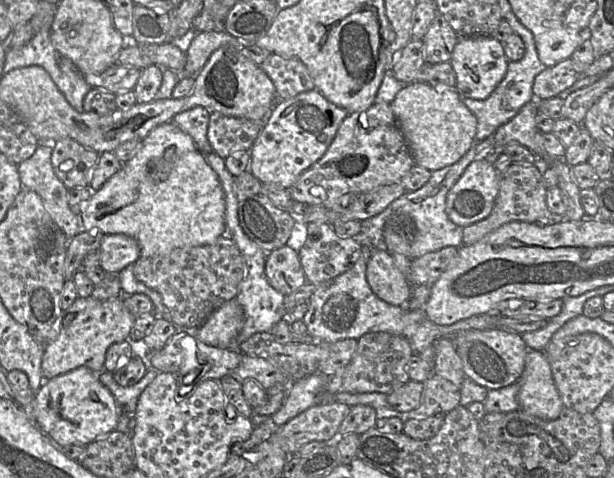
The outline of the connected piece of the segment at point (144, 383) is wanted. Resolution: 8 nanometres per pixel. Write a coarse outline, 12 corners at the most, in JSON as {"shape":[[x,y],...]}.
{"shape":[[149,368],[138,383],[120,386],[113,372],[99,380],[110,390],[121,411],[133,415],[140,395],[158,373]]}

